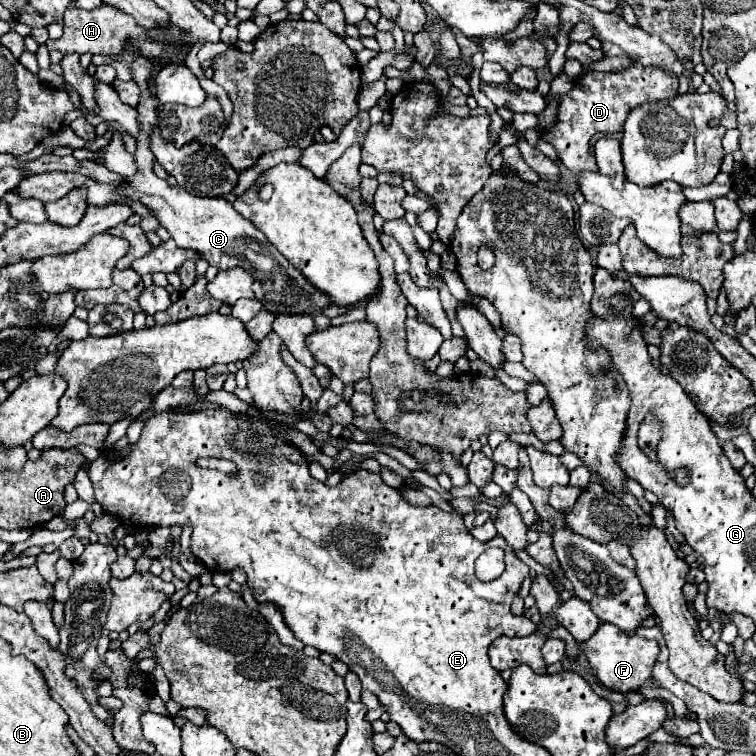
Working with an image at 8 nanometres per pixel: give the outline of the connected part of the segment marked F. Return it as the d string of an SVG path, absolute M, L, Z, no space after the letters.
M601 623L591 639L585 641L585 657L591 665L591 673L595 675L595 679L603 687L621 693L639 689L651 677L651 667L657 661L657 655L657 641L649 641L637 633L625 633L611 623Z

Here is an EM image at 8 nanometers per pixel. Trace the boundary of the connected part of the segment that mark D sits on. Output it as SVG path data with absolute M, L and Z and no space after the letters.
M631 63L631 67L615 73L589 71L575 79L573 89L561 97L557 123L541 133L541 139L559 151L559 159L573 173L597 171L595 157L589 155L589 139L595 133L617 133L623 131L623 123L629 111L637 105L651 101L667 101L677 93L677 75L663 71L661 67L645 67Z

